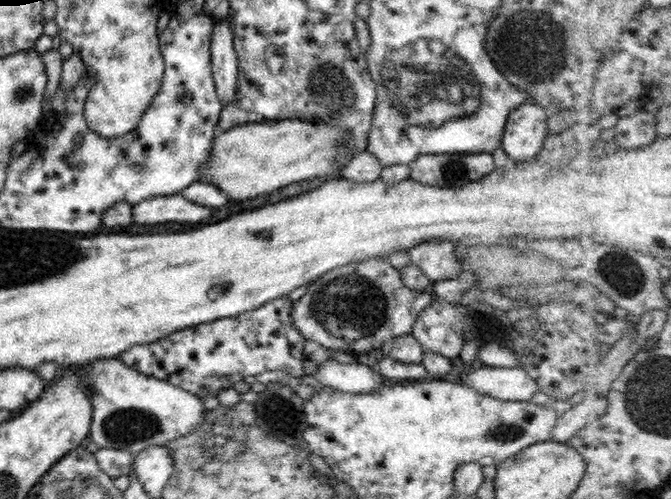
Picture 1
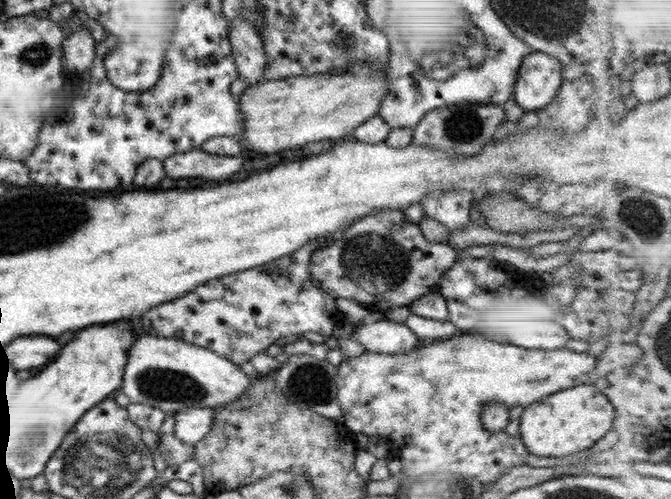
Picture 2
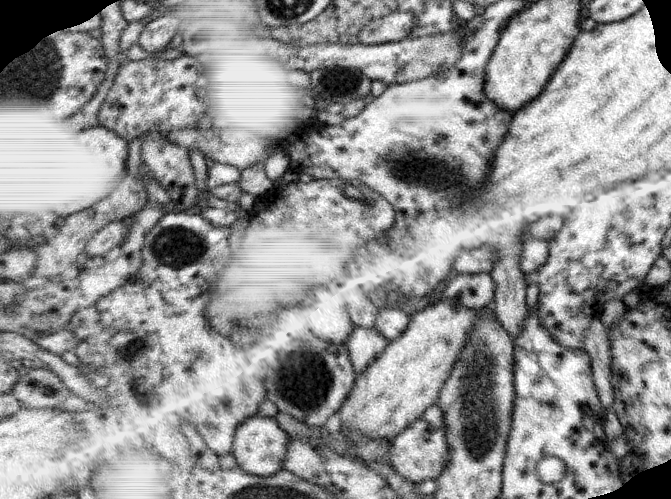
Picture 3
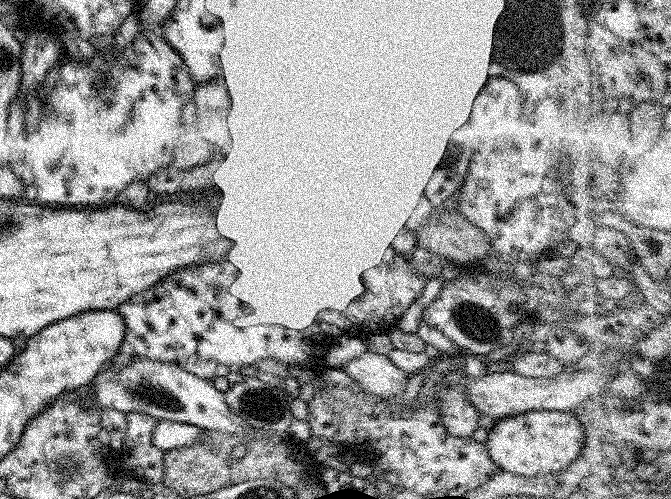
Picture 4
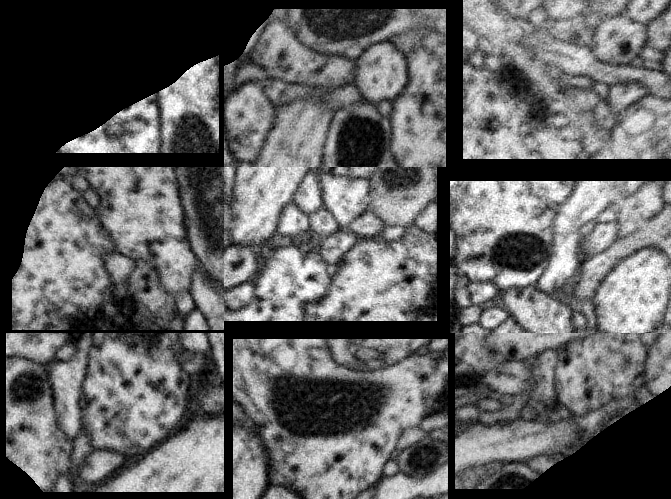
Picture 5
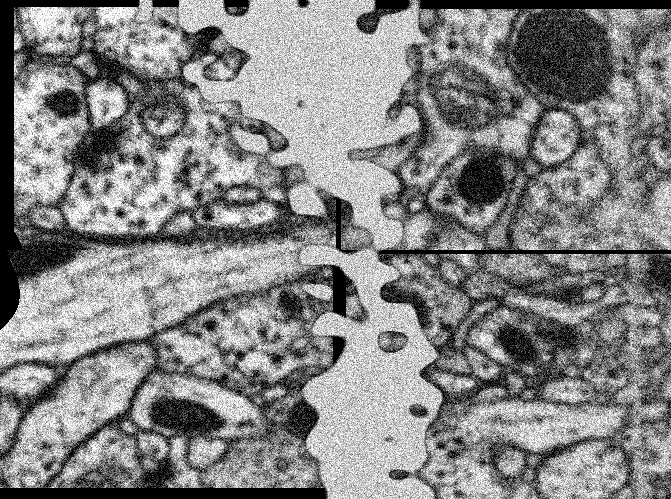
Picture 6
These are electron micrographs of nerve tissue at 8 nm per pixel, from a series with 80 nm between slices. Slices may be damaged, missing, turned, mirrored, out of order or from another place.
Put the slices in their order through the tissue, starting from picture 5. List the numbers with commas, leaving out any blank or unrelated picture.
5, 3, 4, 6, 2, 1

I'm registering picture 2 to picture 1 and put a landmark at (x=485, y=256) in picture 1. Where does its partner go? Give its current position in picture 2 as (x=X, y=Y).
(x=506, y=210)

